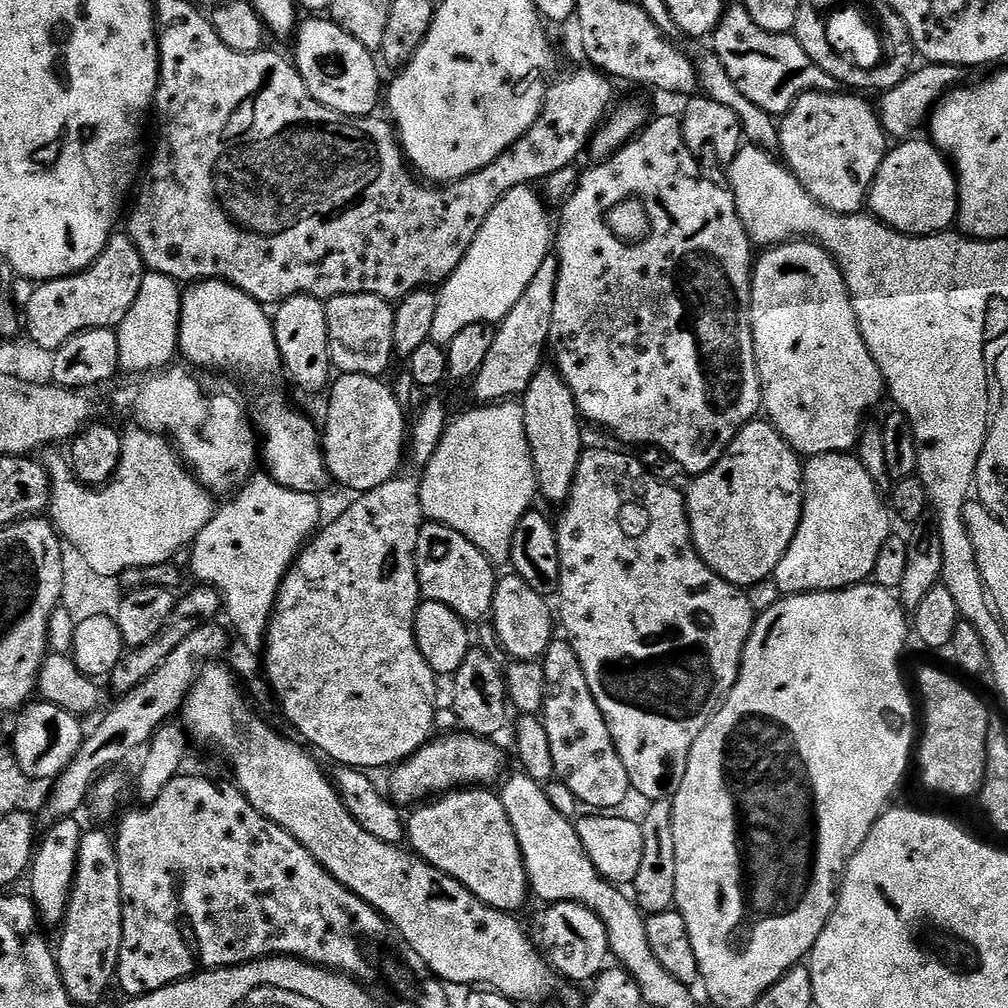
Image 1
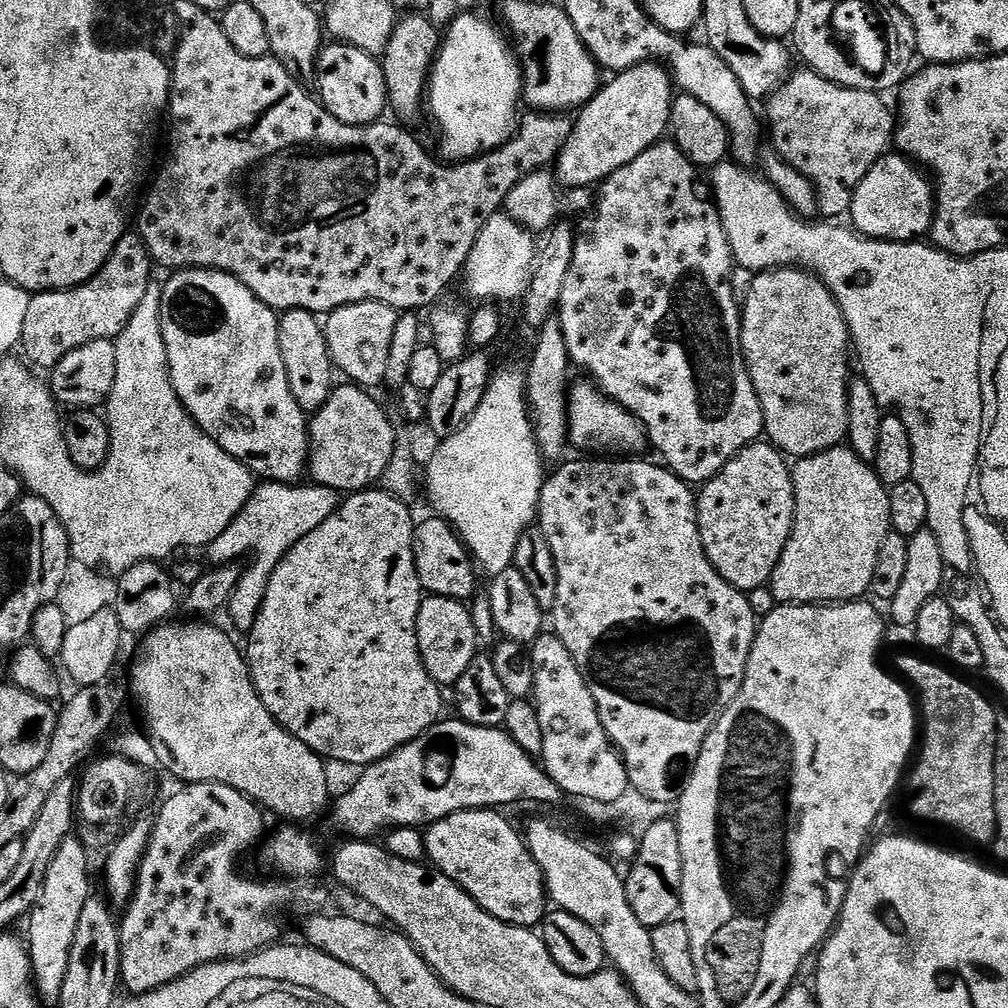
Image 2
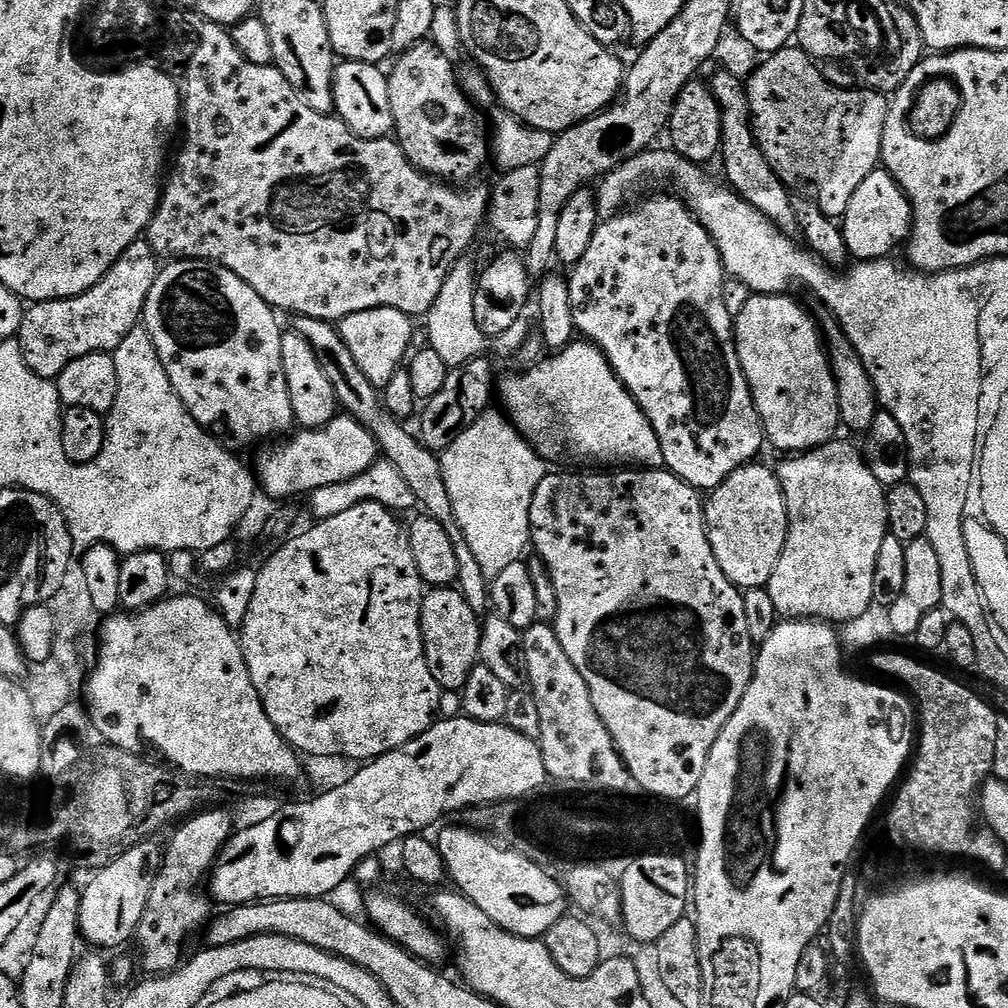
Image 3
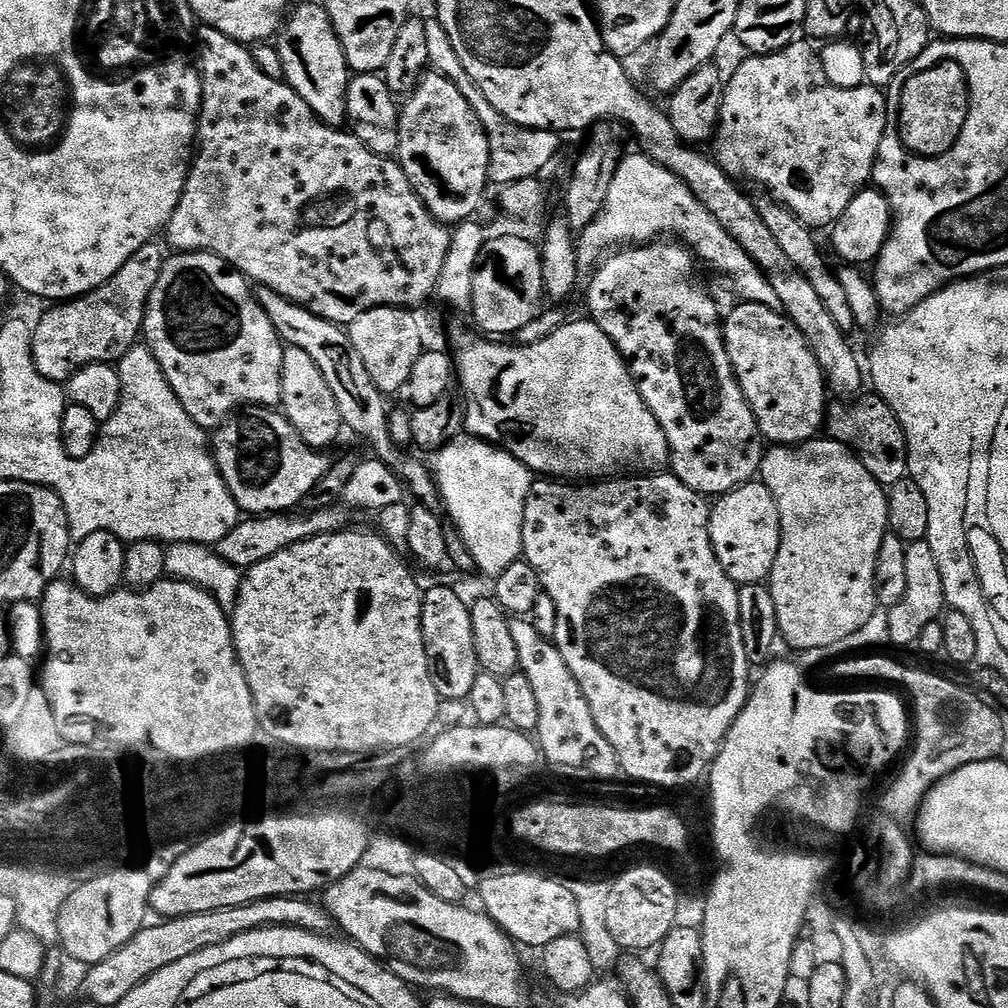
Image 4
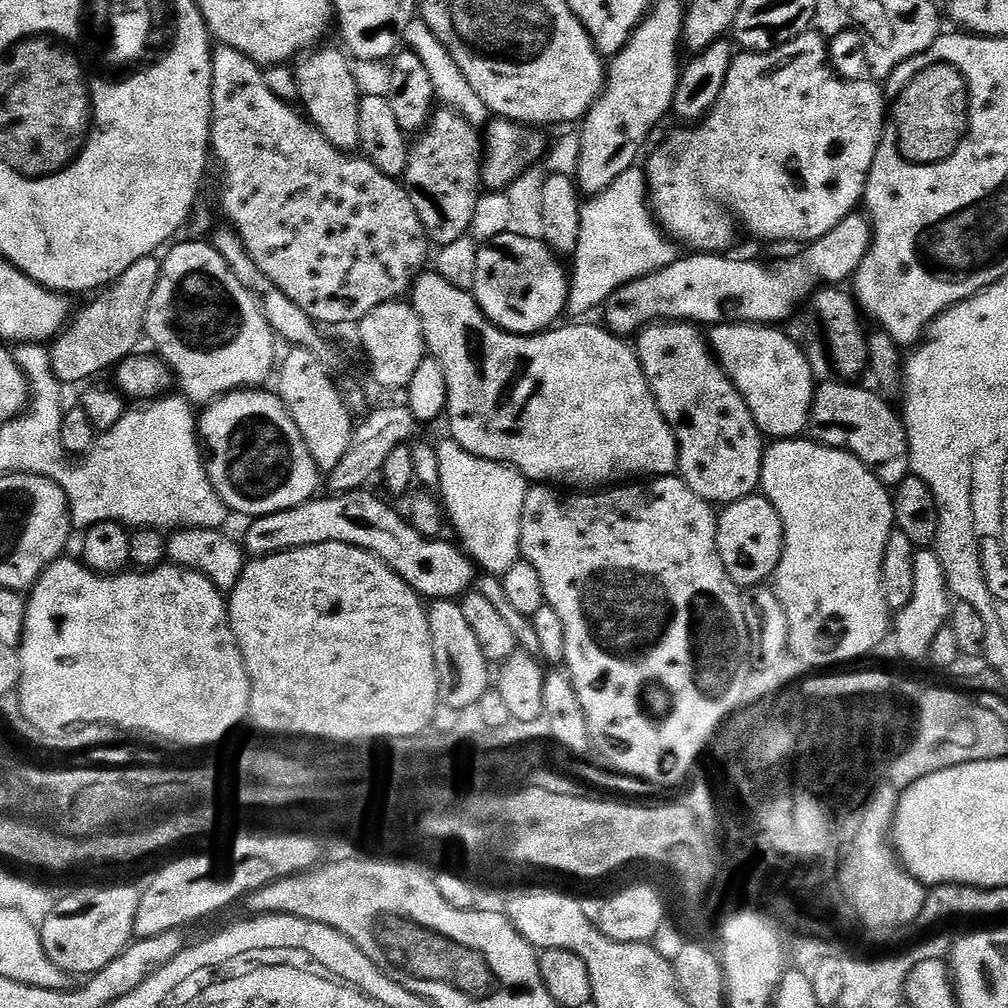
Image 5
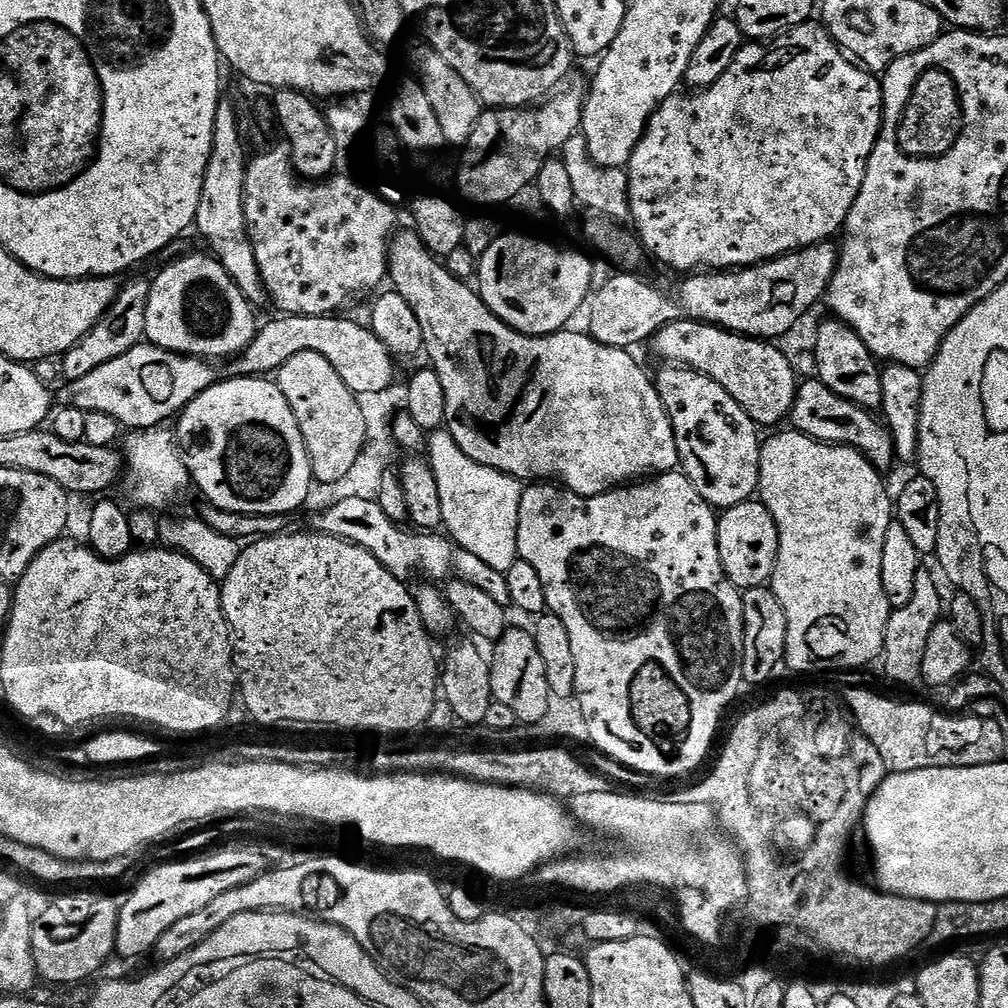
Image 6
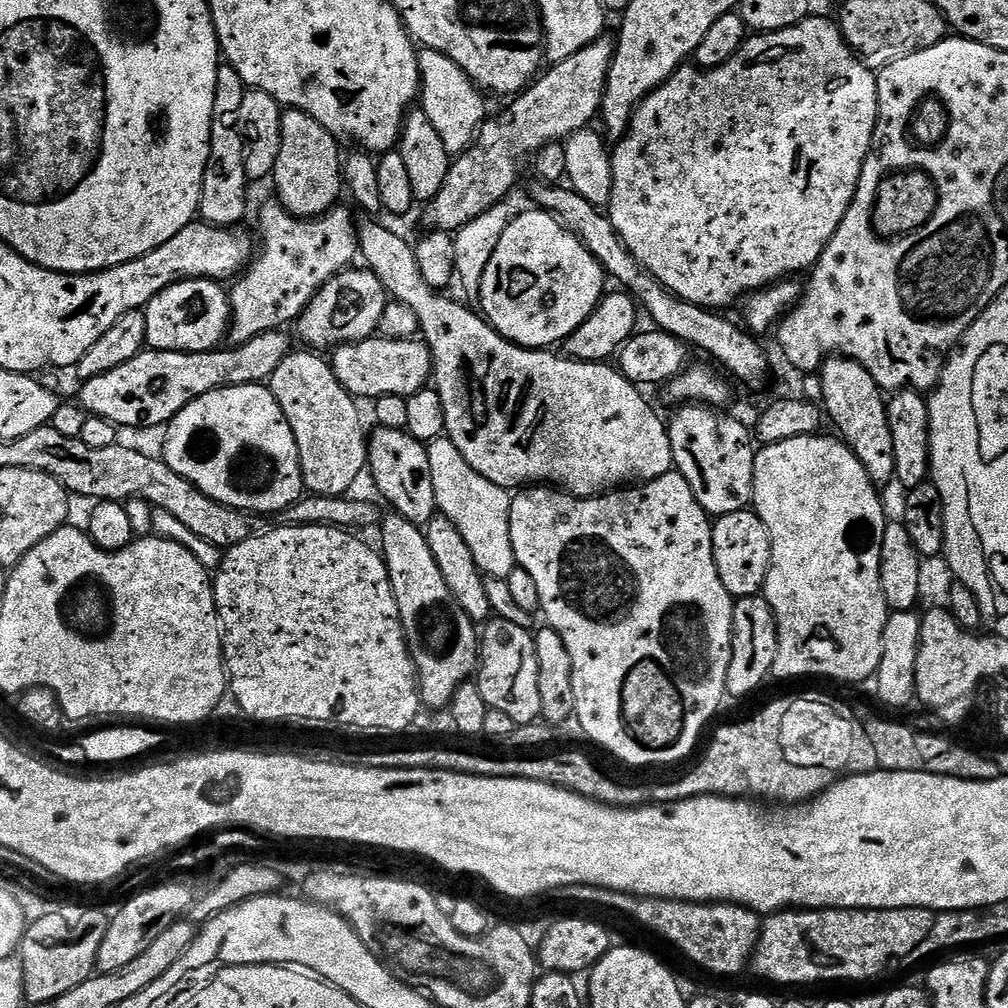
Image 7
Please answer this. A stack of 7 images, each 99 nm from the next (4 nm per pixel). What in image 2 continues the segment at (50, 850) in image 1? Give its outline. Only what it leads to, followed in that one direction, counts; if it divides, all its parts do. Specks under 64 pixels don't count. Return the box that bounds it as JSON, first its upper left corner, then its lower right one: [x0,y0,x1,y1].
[26,834,93,1005]

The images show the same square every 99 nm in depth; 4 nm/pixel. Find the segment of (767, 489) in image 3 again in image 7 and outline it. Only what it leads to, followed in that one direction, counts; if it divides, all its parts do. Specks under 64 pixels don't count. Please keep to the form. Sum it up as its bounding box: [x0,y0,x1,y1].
[712,510,772,598]

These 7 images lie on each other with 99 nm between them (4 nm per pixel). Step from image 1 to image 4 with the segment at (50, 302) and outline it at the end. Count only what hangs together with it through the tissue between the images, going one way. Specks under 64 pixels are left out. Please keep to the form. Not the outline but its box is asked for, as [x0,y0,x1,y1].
[32,242,166,385]

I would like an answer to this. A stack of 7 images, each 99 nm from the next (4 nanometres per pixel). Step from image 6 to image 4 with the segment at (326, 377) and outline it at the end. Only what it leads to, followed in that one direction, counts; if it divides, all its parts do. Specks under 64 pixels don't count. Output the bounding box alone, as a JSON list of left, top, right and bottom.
[280,347,344,450]

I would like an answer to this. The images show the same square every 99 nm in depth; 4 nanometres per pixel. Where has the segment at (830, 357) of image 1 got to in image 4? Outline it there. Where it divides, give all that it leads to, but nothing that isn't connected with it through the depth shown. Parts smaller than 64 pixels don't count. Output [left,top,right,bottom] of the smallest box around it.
[722,304,830,446]

